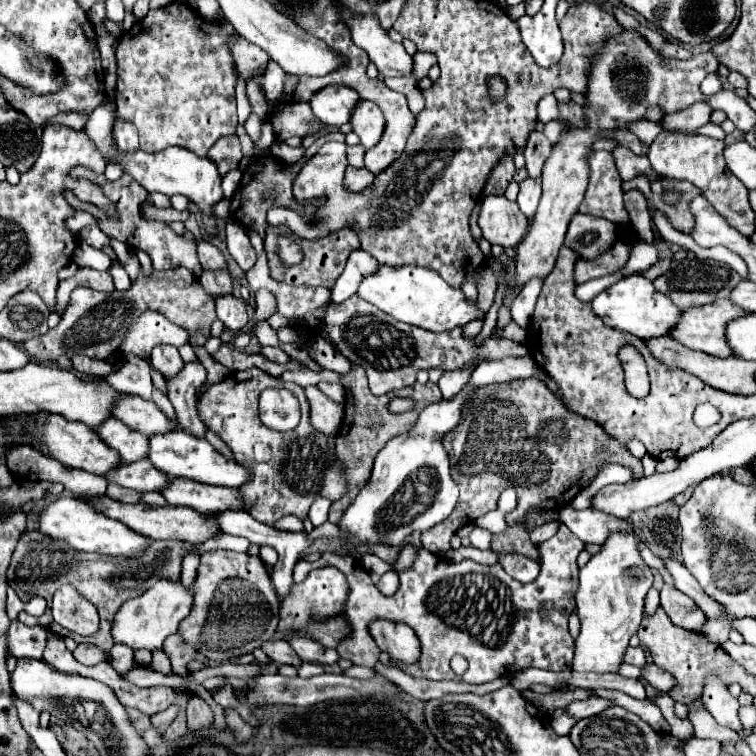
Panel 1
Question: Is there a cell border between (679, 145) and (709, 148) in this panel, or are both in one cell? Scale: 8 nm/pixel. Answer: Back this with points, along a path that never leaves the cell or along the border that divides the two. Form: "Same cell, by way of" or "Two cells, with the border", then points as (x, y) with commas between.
Same cell, by way of (694, 151)

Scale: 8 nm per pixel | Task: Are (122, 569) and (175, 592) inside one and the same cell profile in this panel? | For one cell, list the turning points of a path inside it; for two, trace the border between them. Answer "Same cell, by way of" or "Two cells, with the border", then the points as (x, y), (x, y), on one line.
Two cells, with the border (118, 611), (121, 605), (124, 605), (129, 599), (144, 595), (151, 587), (155, 586), (157, 581), (169, 580), (170, 582), (180, 582)

